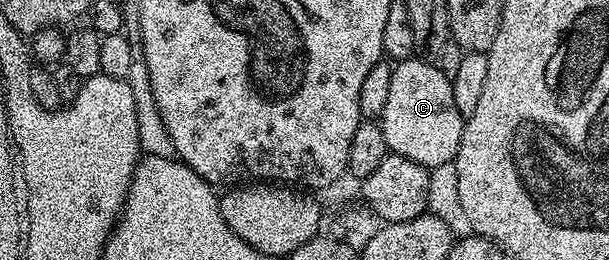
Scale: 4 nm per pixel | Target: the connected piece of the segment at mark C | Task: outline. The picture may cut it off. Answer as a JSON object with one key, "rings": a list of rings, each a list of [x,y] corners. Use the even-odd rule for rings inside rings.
{"rings":[[[421,57],[400,60],[393,67],[387,106],[383,108],[379,122],[392,154],[402,155],[430,169],[456,160],[465,128],[465,119],[459,109],[455,109],[451,80],[440,71],[436,62]]]}

